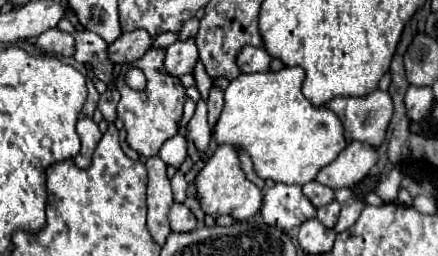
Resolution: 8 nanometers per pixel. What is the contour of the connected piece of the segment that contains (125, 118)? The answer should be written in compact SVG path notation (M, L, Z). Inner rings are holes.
M148 49L148 53L144 53L142 59L126 63L116 81L116 89L122 95L118 103L118 119L124 123L124 129L128 133L126 135L128 145L134 151L138 151L142 157L158 155L158 149L162 147L162 143L178 133L178 121L182 117L182 105L186 99L186 93L180 81L176 77L170 77L164 71L164 55L166 55L166 49ZM130 67L138 67L144 71L148 79L148 85L144 91L134 91L124 83L124 75Z

